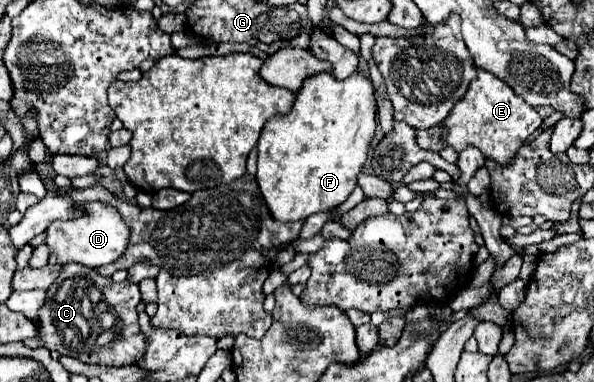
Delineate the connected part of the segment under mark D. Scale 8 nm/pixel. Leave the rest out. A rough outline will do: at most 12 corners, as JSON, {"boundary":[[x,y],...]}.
{"boundary":[[113,205],[47,229],[49,263],[117,261],[129,227]]}

